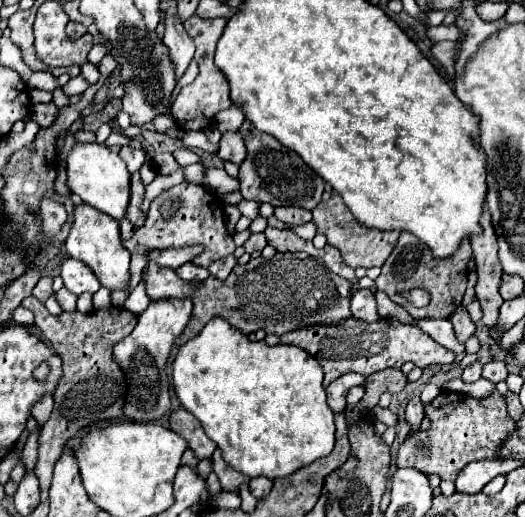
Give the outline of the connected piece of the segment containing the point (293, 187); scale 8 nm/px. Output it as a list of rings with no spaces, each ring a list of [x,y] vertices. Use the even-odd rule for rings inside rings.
[[[244,119],[240,127],[240,135],[246,143],[246,159],[240,165],[240,193],[244,199],[270,203],[274,207],[302,207],[306,211],[312,211],[324,193],[324,181],[302,161],[300,155],[296,155],[292,149],[284,147],[276,137],[258,131],[252,121]]]

